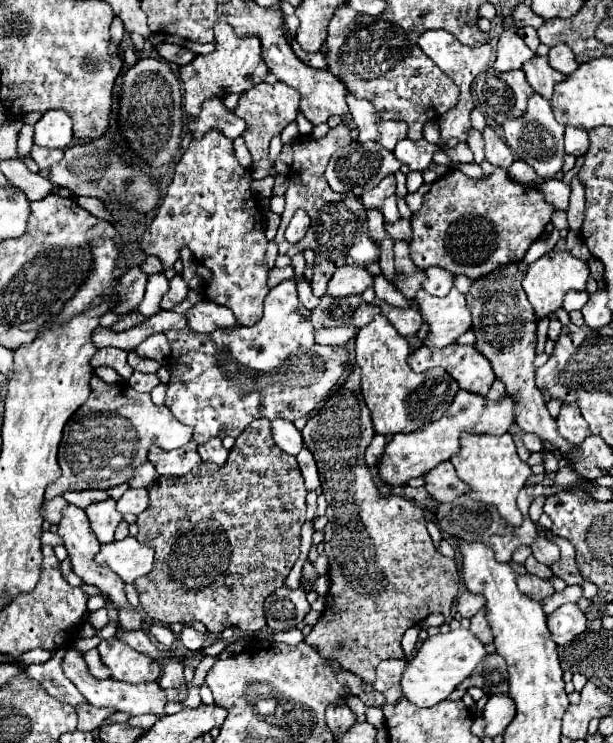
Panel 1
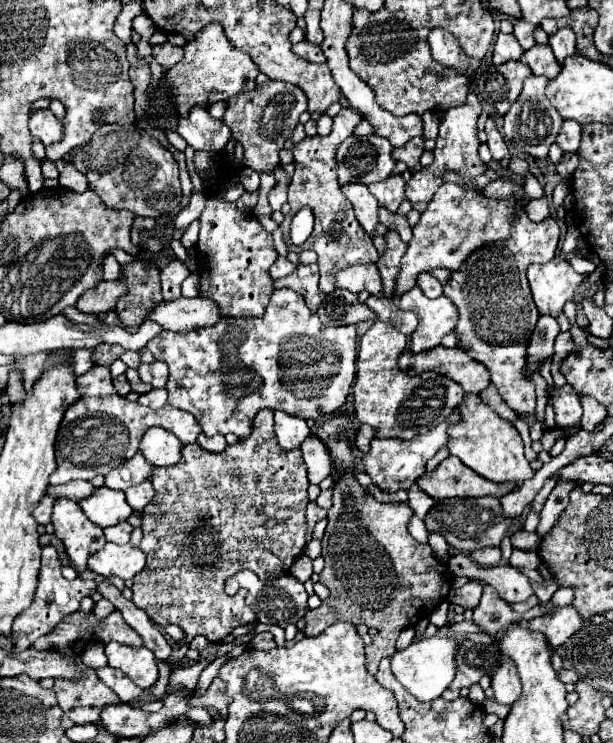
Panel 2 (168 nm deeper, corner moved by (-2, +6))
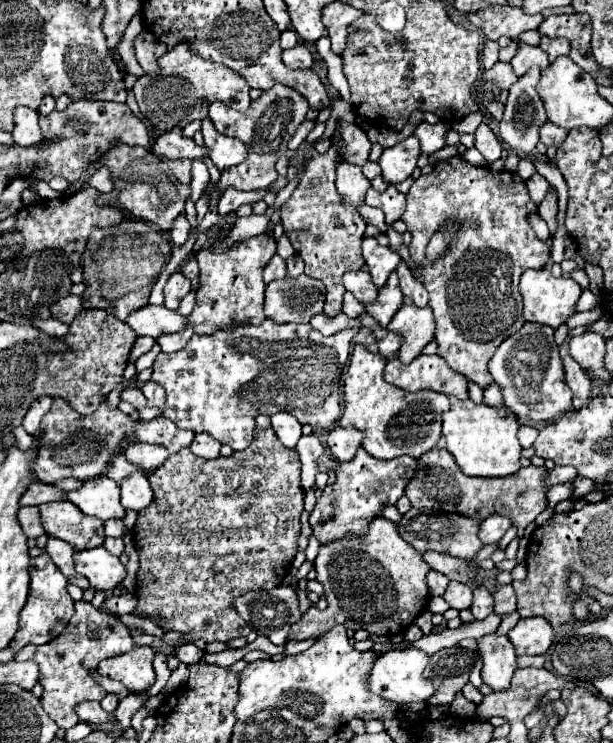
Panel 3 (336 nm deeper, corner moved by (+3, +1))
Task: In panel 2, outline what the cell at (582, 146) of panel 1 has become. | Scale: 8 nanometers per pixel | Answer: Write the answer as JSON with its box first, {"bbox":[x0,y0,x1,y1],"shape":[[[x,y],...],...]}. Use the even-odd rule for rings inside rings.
{"bbox":[555,121,581,151],"shape":[[[563,121],[561,131],[555,141],[563,151],[575,151],[577,145],[581,143],[581,125],[577,121]]]}

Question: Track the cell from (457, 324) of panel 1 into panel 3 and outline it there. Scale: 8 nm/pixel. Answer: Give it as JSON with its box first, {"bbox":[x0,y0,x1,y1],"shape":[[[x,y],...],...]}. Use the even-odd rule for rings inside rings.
{"bbox":[388,298,436,364],"shape":[[[404,298],[402,308],[390,320],[388,330],[400,332],[404,336],[404,344],[398,350],[398,360],[402,364],[410,364],[416,356],[422,354],[424,346],[434,340],[436,322],[432,308],[418,308],[410,298]]]}

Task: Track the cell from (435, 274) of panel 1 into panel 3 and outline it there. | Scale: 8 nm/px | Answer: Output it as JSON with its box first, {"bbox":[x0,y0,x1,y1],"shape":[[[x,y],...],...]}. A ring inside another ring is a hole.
{"bbox":[396,262,428,306],"shape":[[[400,262],[400,266],[396,268],[396,272],[400,276],[400,288],[402,288],[404,296],[410,296],[416,306],[428,306],[428,290],[424,290],[424,284],[418,282],[412,276],[412,272],[408,270],[408,266],[404,262]]]}

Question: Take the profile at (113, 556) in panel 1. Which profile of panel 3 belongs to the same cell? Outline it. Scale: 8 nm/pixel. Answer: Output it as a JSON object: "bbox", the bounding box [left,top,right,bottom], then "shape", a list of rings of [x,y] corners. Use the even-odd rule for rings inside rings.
{"bbox":[74,546,126,590],"shape":[[[104,546],[76,552],[74,562],[76,572],[86,576],[96,590],[114,590],[126,578],[126,566]]]}

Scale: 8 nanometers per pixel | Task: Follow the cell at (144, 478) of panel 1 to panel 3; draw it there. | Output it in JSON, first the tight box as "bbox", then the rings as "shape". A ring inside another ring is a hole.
{"bbox":[106,454,138,484],"shape":[[[120,454],[120,456],[112,458],[112,462],[110,462],[108,470],[106,470],[106,476],[112,478],[116,484],[120,484],[128,474],[134,474],[136,470],[138,470],[138,468],[136,468],[134,464],[130,464],[130,462]]]}

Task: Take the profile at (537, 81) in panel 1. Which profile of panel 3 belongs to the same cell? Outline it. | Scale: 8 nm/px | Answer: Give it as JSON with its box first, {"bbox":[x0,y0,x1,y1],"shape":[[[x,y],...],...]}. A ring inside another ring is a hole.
{"bbox":[510,42,550,76],"shape":[[[520,42],[520,48],[518,48],[518,52],[516,52],[516,56],[512,58],[510,64],[512,64],[512,68],[518,76],[524,76],[532,66],[538,66],[540,70],[546,70],[550,62],[538,46],[528,46],[528,44]]]}

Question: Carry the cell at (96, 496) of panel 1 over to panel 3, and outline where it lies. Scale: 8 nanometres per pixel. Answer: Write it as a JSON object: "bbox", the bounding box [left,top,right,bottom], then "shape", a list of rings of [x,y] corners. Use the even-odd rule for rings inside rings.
{"bbox":[20,482,68,506],"shape":[[[32,482],[30,488],[24,492],[24,496],[20,498],[22,506],[40,506],[44,502],[54,502],[54,500],[66,500],[68,492],[52,486],[52,484],[40,484],[40,482]]]}

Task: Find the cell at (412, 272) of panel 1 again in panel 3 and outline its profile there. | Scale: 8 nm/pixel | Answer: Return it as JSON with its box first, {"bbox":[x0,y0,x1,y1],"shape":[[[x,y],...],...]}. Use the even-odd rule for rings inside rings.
{"bbox":[362,238,402,288],"shape":[[[364,238],[362,242],[362,256],[366,260],[366,268],[372,274],[372,282],[376,288],[382,288],[392,270],[402,262],[400,256],[390,250],[388,246],[380,246],[376,238]]]}

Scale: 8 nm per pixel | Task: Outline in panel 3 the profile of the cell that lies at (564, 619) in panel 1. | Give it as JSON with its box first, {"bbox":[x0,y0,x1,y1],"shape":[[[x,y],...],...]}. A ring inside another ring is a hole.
{"bbox":[510,618,554,654],"shape":[[[522,618],[510,632],[510,642],[516,648],[516,654],[546,654],[554,642],[554,628],[544,618]]]}

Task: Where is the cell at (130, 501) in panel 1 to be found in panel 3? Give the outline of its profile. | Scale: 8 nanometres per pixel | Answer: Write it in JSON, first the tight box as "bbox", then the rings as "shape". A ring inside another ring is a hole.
{"bbox":[120,470,152,512],"shape":[[[140,470],[136,474],[130,474],[128,478],[124,478],[120,490],[122,490],[122,506],[126,510],[140,512],[140,510],[148,508],[152,502],[152,488],[148,484],[146,474]]]}

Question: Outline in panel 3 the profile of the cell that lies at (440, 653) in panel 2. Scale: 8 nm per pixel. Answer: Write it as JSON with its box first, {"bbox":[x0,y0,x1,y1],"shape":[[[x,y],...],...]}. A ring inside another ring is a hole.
{"bbox":[368,648,434,706],"shape":[[[418,648],[388,650],[374,662],[374,666],[370,670],[370,676],[368,676],[370,690],[400,706],[404,706],[408,702],[428,702],[428,698],[432,698],[432,694],[434,694],[434,686],[432,686],[430,678],[424,678],[424,670],[426,670],[428,662],[430,662],[430,654],[426,654]]]}

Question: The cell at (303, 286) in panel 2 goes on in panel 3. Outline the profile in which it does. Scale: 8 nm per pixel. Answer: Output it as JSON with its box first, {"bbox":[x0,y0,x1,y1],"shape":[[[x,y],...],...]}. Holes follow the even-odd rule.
{"bbox":[264,274,326,322],"shape":[[[306,274],[296,278],[274,280],[266,286],[264,312],[274,322],[310,322],[312,316],[322,314],[326,288],[320,280]]]}

